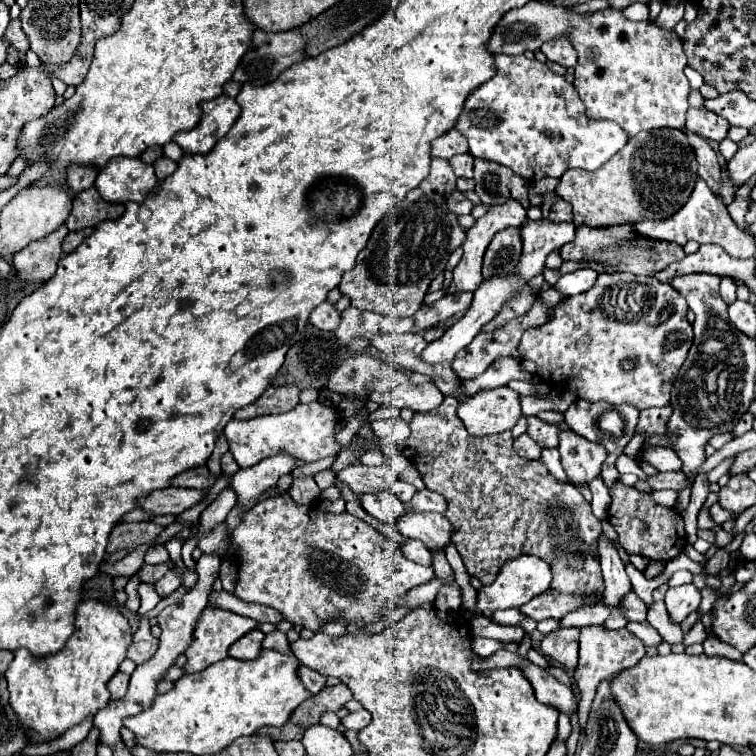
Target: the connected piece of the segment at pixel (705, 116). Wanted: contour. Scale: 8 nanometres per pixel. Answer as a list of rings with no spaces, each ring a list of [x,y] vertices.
[[[689,108],[687,112],[687,128],[701,134],[707,140],[721,142],[727,138],[729,124],[721,116],[715,116],[715,112],[707,112],[707,108]]]

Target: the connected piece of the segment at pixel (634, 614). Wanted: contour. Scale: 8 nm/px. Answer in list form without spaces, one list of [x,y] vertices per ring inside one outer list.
[[[629,592],[627,600],[623,600],[623,612],[627,612],[629,620],[643,622],[645,616],[647,616],[647,606],[635,592]]]

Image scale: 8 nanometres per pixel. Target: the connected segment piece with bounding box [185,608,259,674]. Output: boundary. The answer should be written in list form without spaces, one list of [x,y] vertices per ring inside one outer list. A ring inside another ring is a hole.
[[[207,608],[199,618],[193,642],[185,652],[185,670],[189,674],[201,672],[213,662],[227,658],[229,646],[257,626],[259,622],[253,618],[245,618],[221,608]]]

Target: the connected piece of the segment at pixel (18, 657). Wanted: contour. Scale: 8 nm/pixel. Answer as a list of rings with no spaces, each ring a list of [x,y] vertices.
[[[87,600],[77,606],[75,632],[61,652],[33,658],[25,648],[19,648],[5,678],[11,708],[23,728],[29,730],[27,738],[35,744],[51,742],[107,706],[111,700],[107,682],[119,672],[119,664],[127,658],[129,644],[131,628],[125,616],[103,602]]]

